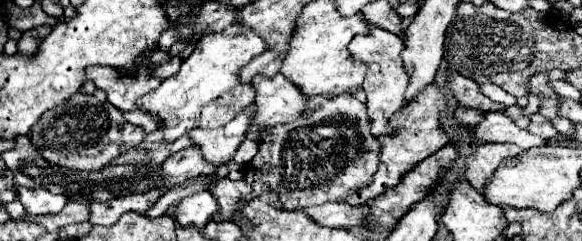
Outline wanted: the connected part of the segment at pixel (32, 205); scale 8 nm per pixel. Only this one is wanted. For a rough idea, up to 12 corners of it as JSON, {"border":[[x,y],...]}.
{"border":[[17,187],[17,197],[31,215],[59,213],[65,195]]}

